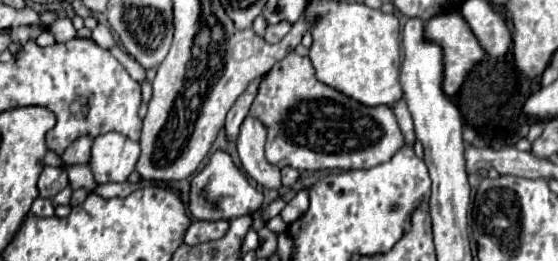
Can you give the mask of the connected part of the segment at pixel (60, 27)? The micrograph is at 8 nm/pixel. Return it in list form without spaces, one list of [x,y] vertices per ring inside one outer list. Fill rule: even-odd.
[[[69,17],[57,19],[57,21],[49,27],[49,31],[53,33],[55,41],[69,41],[69,39],[75,37],[75,27],[73,27],[73,23],[71,23]]]

